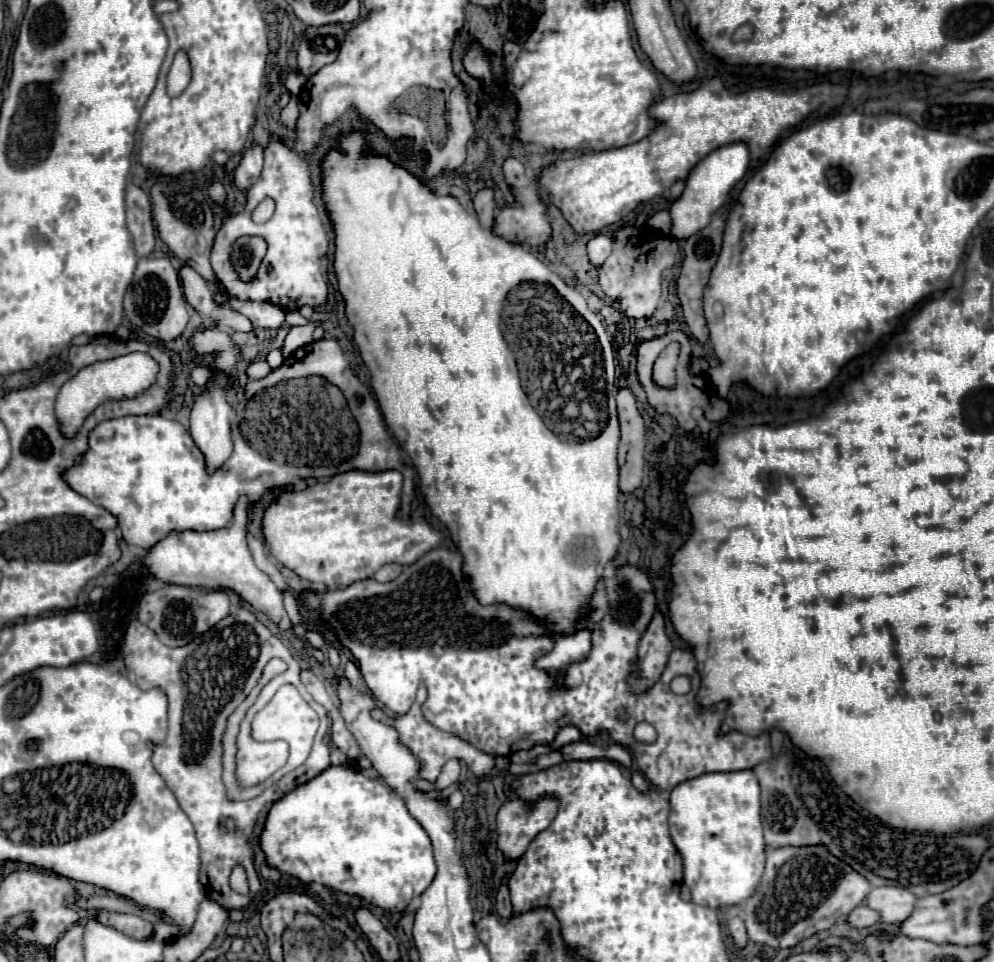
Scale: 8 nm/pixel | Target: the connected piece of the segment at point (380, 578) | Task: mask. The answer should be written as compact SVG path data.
M385 564L385 566L375 574L375 580L377 580L377 582L391 582L391 580L395 580L399 574L401 574L401 566L399 566L399 564Z

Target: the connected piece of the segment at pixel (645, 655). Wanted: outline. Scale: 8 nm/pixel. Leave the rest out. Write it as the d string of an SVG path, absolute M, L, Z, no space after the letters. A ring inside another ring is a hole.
M657 612L651 626L639 642L639 678L631 678L631 688L635 692L645 692L657 682L667 666L669 654L673 652L673 642L665 634L665 616Z

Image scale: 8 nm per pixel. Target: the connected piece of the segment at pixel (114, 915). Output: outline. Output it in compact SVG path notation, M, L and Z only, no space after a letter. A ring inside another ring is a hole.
M101 910L101 912L95 914L95 918L101 924L113 926L115 930L119 930L119 932L135 938L135 940L147 940L153 934L153 922L143 920L139 916L133 916L133 914L119 914L119 912Z

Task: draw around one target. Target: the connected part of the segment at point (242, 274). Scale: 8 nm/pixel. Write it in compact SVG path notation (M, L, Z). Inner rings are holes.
M243 236L241 240L237 240L237 250L233 250L231 260L233 260L235 272L243 282L249 282L255 278L261 266L261 260L265 256L265 250L267 250L267 244L263 238Z

